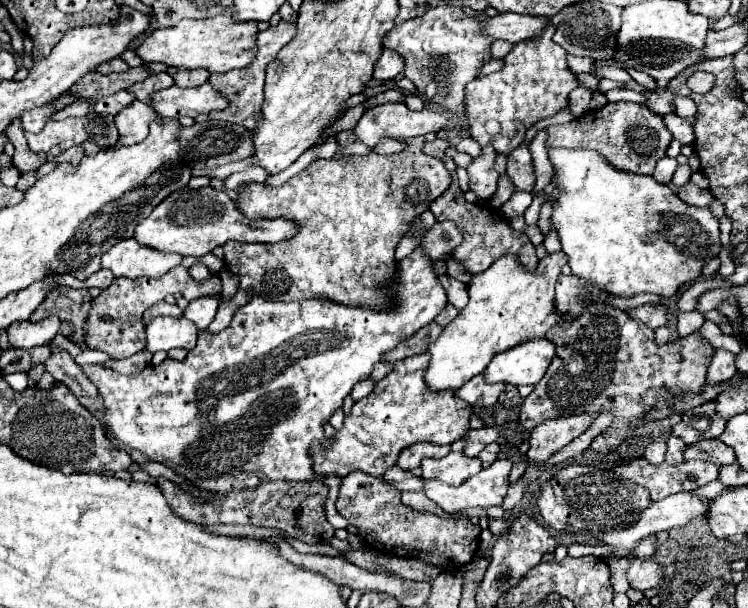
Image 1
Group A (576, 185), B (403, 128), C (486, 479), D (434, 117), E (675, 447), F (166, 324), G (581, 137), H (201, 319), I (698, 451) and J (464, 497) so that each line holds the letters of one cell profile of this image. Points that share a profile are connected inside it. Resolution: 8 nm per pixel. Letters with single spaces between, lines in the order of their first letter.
A
B D
C J
E
F
G
H
I

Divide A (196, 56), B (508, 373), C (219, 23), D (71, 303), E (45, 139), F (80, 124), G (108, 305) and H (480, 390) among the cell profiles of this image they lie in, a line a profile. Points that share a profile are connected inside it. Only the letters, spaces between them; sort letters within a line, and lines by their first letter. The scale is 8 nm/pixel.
A C
B
D
E F
G
H

